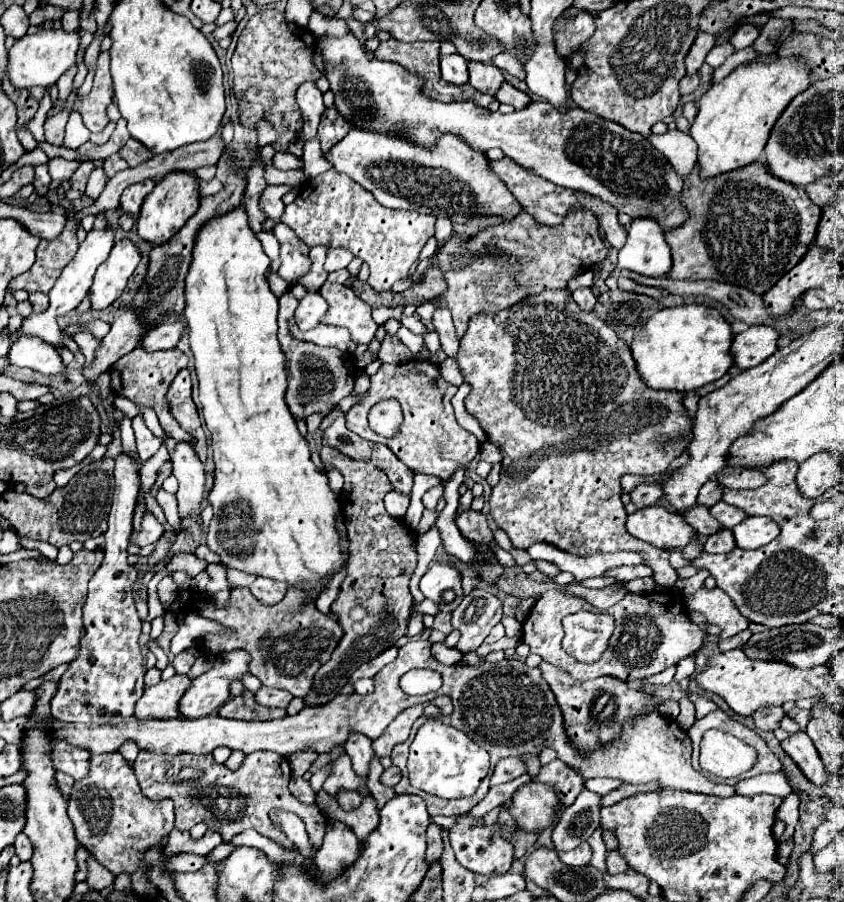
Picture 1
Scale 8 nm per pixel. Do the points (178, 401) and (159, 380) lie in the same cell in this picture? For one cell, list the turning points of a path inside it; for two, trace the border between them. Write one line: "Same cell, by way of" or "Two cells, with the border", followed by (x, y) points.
Two cells, with the border (187, 368), (181, 369), (172, 380), (166, 394), (166, 402), (168, 402), (171, 415), (177, 420), (177, 423), (196, 439), (195, 449)

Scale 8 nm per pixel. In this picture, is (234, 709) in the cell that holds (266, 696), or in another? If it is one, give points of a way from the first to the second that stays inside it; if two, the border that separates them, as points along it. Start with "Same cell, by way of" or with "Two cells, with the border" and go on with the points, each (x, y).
Two cells, with the border (254, 695), (255, 701), (259, 705), (262, 705), (263, 707), (286, 709)

